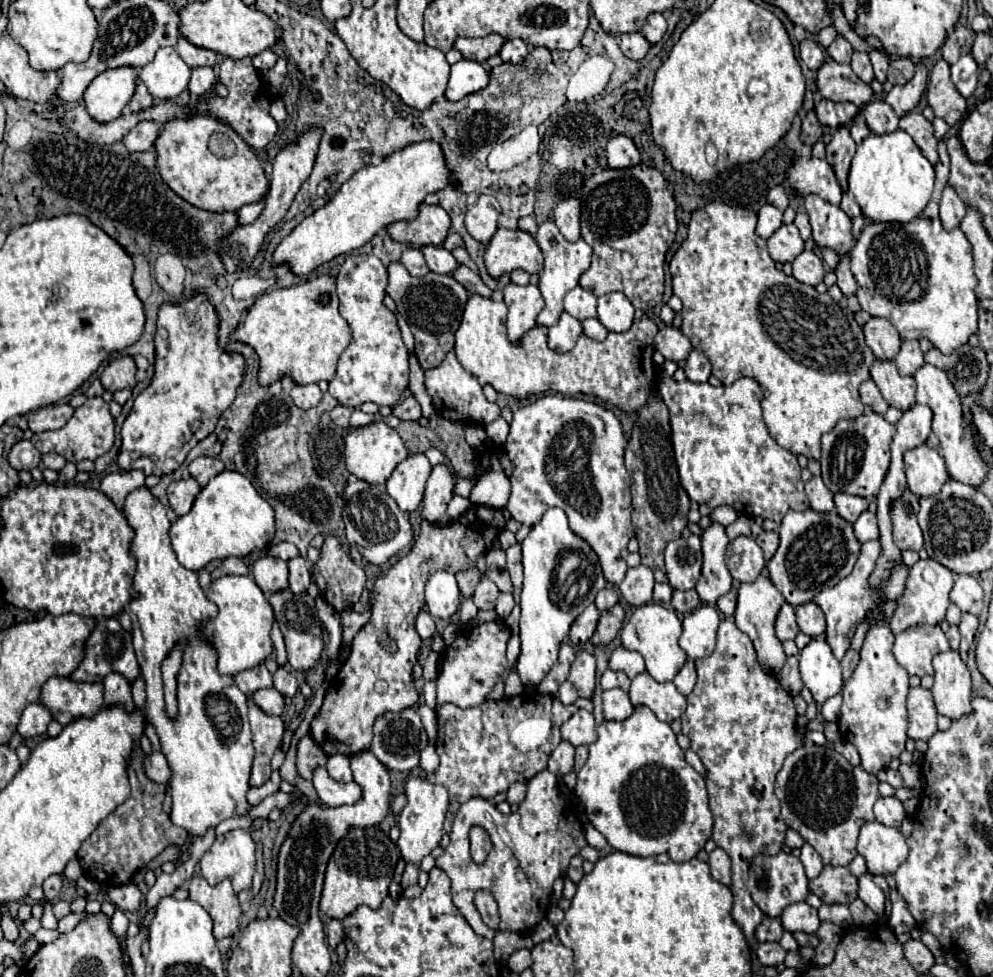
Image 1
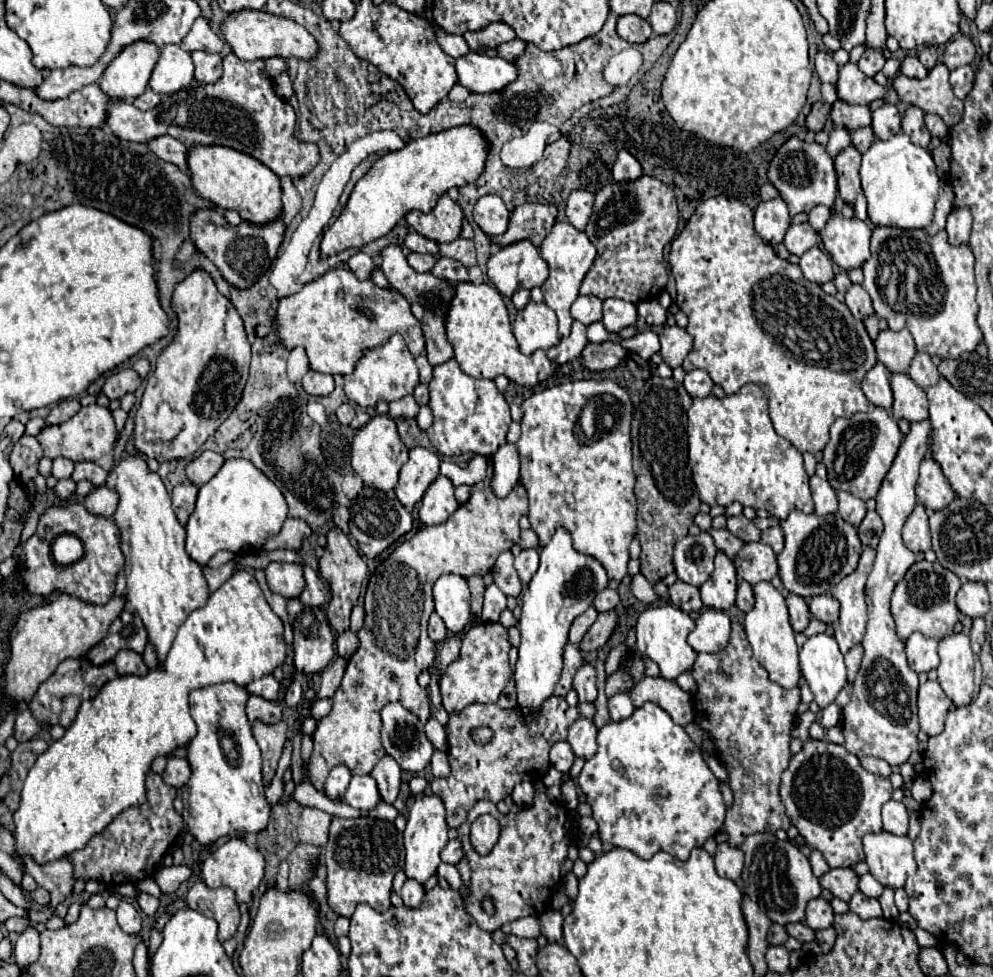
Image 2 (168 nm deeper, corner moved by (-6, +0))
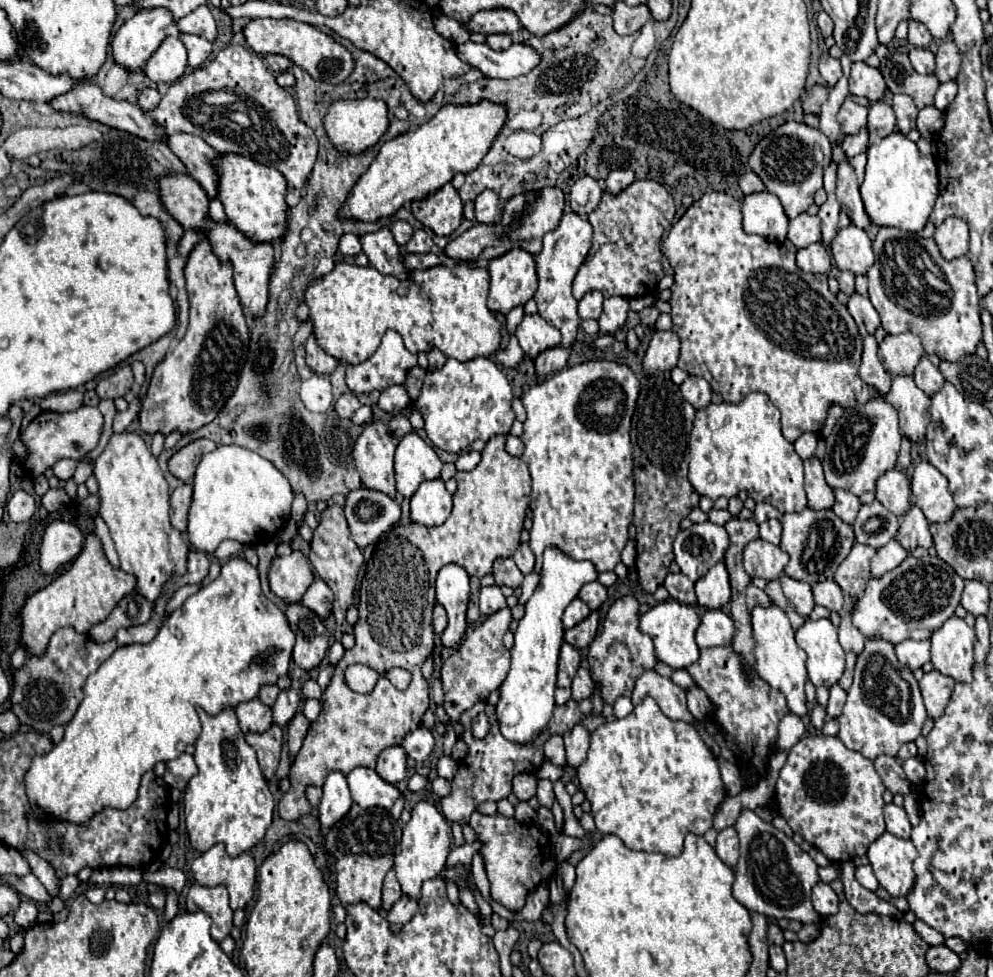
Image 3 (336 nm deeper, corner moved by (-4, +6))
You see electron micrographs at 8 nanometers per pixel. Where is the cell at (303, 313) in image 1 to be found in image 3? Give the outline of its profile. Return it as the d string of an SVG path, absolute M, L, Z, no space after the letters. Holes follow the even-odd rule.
M466 261L452 267L436 265L408 271L406 279L382 275L374 267L338 263L330 275L308 287L304 303L310 307L310 321L314 323L320 347L342 363L354 365L366 361L378 349L388 329L400 333L410 353L440 349L446 357L470 361L480 355L490 357L500 347L502 327L486 307L488 287L488 269Z

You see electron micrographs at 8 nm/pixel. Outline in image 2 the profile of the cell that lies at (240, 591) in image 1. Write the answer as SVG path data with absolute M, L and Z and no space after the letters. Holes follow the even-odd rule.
M236 571L220 589L216 589L206 607L202 607L200 611L192 611L188 615L188 619L178 627L178 633L176 633L176 639L168 651L168 657L164 661L164 667L160 669L154 669L154 671L148 671L144 677L134 677L134 675L126 675L126 677L116 677L114 681L106 683L98 697L92 699L92 701L84 701L80 711L78 711L78 717L74 719L74 723L66 729L64 737L60 741L54 741L34 763L34 767L28 771L28 777L24 781L24 787L22 787L22 793L20 793L20 805L18 809L14 811L14 825L16 825L16 853L12 855L12 859L22 867L24 871L24 859L26 857L32 857L36 859L36 863L50 863L50 861L56 861L56 859L62 859L62 857L68 857L72 851L78 851L82 849L96 833L100 833L118 813L122 813L124 809L128 807L140 807L144 801L146 801L146 791L144 791L144 779L146 779L146 773L154 761L154 757L158 755L164 755L168 757L176 747L182 747L186 745L194 735L196 735L196 725L194 725L194 719L190 717L190 711L188 711L188 693L192 689L198 689L198 687L206 687L206 685L214 685L214 683L226 683L226 681L234 681L238 683L240 687L246 687L250 681L254 679L260 679L262 675L268 675L272 673L278 665L282 665L286 659L286 643L284 643L284 637L282 637L282 621L276 613L272 613L272 609L268 607L266 599L264 599L264 593L262 589L258 587L258 581L254 579L252 573L248 571Z

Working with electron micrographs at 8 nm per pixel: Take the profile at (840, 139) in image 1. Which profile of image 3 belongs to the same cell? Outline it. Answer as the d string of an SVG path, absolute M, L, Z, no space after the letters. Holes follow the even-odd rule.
M848 161L838 165L838 187L836 187L836 197L840 207L846 211L846 215L850 217L850 221L854 225L858 225L860 229L868 229L870 227L870 219L864 211L864 203L860 199L860 191L858 191L860 183L856 181L854 169L848 165Z

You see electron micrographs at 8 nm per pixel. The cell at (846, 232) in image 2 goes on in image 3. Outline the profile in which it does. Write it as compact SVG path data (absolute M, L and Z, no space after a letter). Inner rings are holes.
M852 223L846 229L838 231L830 249L836 259L836 265L842 271L850 271L854 275L866 275L866 271L874 265L872 243L866 231L858 229Z

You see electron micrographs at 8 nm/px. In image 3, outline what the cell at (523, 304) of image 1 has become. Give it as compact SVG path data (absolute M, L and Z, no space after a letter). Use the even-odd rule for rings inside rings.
M538 313L536 315L526 315L524 321L518 325L514 333L520 341L522 351L530 357L536 359L542 351L558 347L560 345L560 331L546 323Z

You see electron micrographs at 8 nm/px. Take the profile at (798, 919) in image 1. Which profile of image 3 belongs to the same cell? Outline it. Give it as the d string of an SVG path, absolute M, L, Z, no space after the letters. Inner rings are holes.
M820 881L820 883L814 885L814 889L812 889L812 903L814 903L814 909L822 917L838 913L838 895L832 891L832 887L828 883Z

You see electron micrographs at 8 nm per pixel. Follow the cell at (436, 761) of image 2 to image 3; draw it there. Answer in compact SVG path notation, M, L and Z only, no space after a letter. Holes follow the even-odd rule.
M440 757L438 765L436 765L436 773L438 773L440 777L448 779L448 781L450 781L450 777L454 777L456 769L458 769L458 763L456 763L452 757Z

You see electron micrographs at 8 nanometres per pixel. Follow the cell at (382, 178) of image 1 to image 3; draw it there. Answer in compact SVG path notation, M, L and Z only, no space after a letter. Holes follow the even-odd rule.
M480 101L478 105L442 105L424 125L386 141L370 169L354 185L340 215L376 221L394 215L402 205L424 199L452 181L456 173L474 171L506 123L506 105Z

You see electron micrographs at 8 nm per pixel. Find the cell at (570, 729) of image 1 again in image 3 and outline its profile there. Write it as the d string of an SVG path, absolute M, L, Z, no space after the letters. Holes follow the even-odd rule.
M574 725L570 731L564 733L566 761L570 767L576 769L578 765L582 765L582 761L586 759L588 743L590 743L590 733L582 725Z

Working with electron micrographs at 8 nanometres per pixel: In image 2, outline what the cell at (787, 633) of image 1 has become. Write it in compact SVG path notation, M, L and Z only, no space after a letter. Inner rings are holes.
M790 593L786 597L786 605L788 605L788 611L790 611L790 625L796 633L802 633L808 623L810 623L810 611L808 611L808 605L802 597Z

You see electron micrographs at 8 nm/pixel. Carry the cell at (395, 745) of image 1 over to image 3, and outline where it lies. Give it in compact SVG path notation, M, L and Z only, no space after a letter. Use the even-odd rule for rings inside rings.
M420 725L416 731L412 731L410 735L404 737L402 747L406 749L408 757L414 761L424 761L432 749L434 749L434 737L430 733L430 729L426 729L424 725Z

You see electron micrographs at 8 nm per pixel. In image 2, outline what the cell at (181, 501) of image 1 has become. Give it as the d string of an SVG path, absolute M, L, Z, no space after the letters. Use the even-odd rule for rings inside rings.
M190 481L180 483L174 487L172 491L172 505L174 505L174 513L178 517L178 521L184 525L190 517L190 513L194 511L196 505L196 497L198 497L198 487Z

